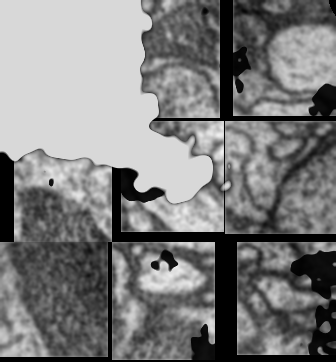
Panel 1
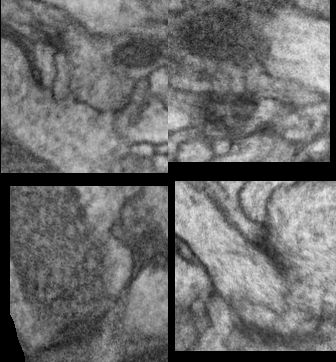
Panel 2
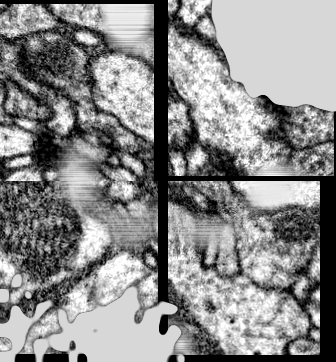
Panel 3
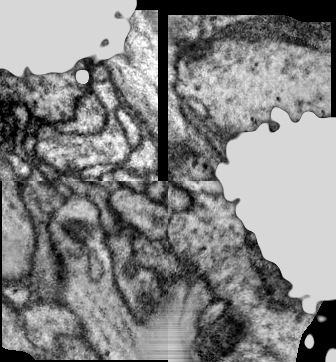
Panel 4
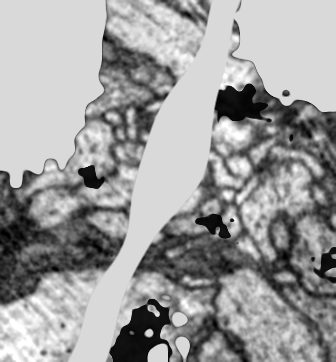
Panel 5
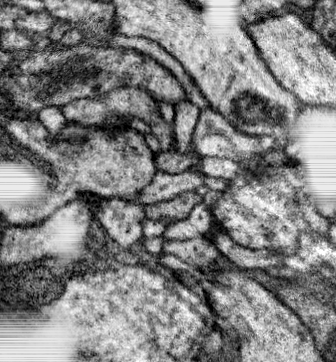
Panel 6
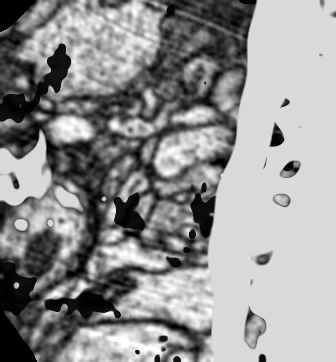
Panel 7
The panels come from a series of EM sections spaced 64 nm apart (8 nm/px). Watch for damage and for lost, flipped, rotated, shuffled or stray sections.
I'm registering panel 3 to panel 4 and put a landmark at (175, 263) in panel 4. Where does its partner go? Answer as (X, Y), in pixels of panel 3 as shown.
(276, 288)

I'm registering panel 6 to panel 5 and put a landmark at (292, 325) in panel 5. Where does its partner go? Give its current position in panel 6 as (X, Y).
(277, 318)

